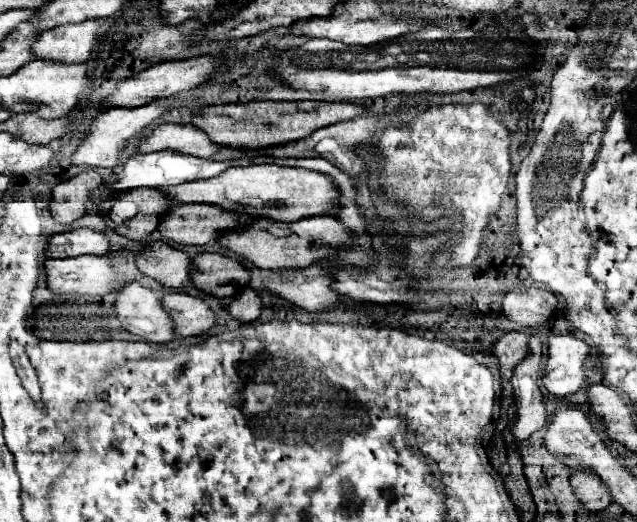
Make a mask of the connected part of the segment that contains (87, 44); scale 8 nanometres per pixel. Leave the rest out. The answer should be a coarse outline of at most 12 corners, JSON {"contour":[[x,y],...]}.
{"contour":[[97,20],[65,24],[35,40],[35,56],[85,62]]}

